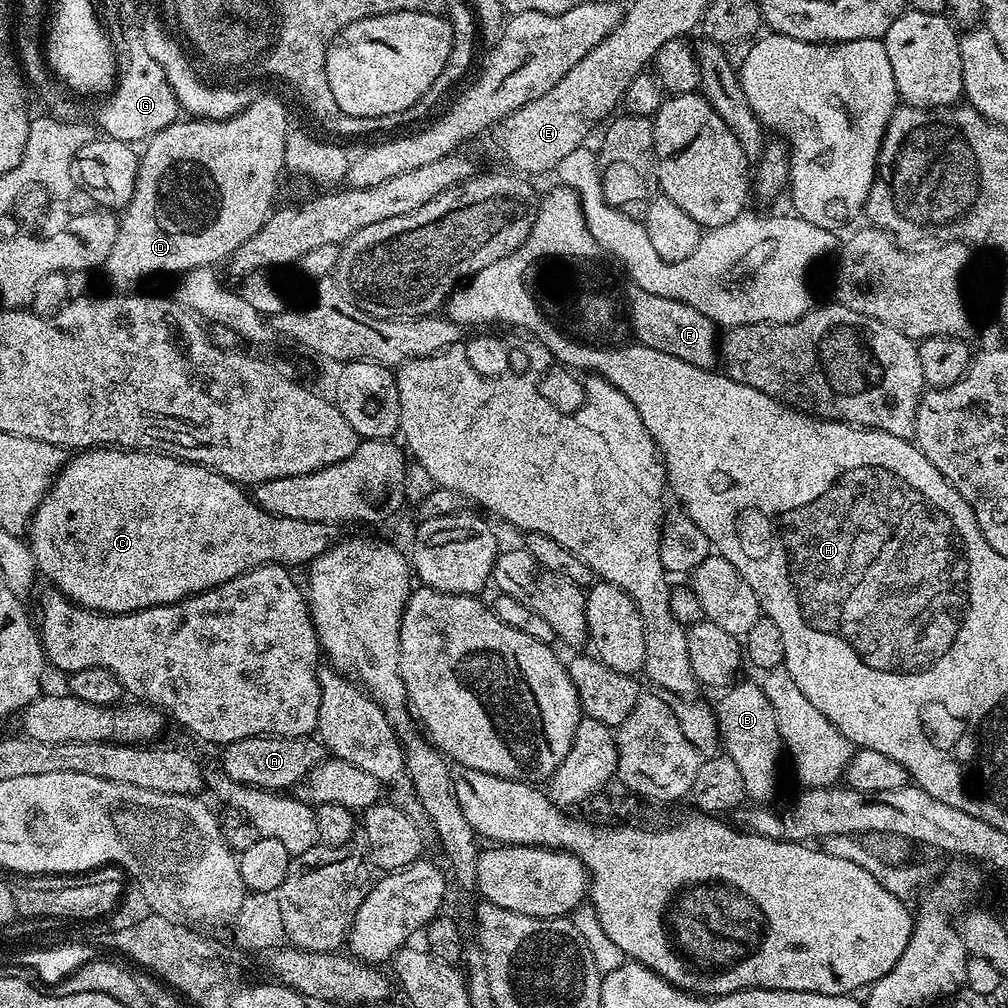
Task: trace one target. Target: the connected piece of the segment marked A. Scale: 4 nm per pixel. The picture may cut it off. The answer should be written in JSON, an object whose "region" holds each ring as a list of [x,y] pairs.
{"region":[[[251,736],[233,744],[223,745],[221,752],[224,753],[220,756],[219,767],[231,780],[265,790],[295,789],[308,779],[309,772],[317,768],[326,756],[319,739],[306,736]]]}

